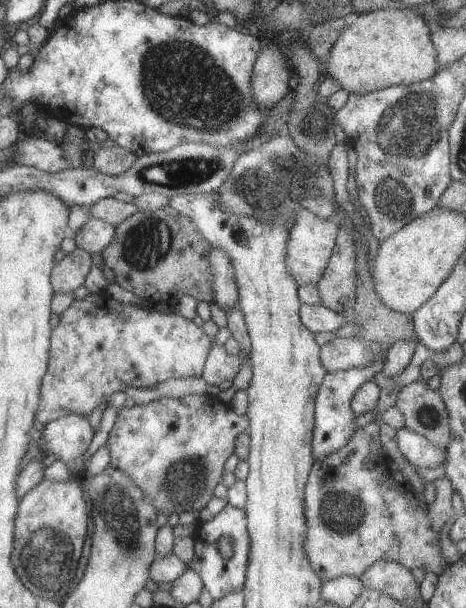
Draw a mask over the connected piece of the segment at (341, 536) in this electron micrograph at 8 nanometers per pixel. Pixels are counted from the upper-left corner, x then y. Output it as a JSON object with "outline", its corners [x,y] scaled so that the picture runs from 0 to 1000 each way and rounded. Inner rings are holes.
{"outline":[[[798,694],[766,706],[738,735],[691,757],[674,755],[652,809],[661,872],[652,910],[689,957],[721,947],[770,947],[811,921],[850,924],[878,938],[903,933],[938,947],[966,933],[946,908],[944,880],[927,873],[916,832],[897,814],[886,821],[888,801],[830,748],[815,725],[815,702]]]}

